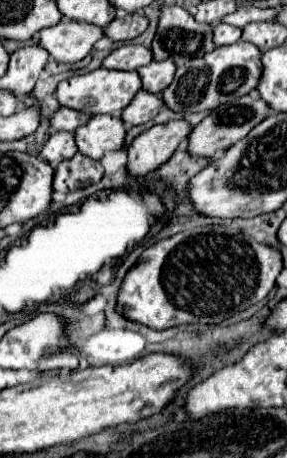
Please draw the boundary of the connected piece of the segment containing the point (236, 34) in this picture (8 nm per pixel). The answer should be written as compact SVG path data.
M217 23L213 25L213 41L217 47L223 47L223 45L233 45L241 39L241 29L237 27L231 27L231 25L225 25L225 23Z

